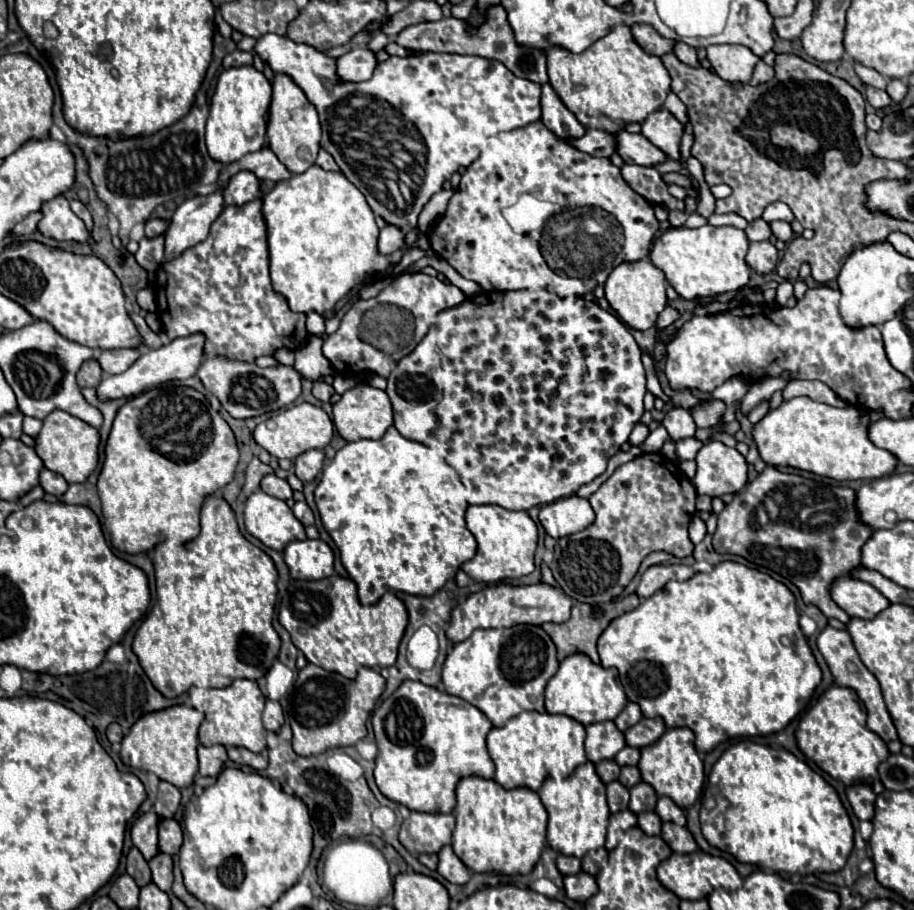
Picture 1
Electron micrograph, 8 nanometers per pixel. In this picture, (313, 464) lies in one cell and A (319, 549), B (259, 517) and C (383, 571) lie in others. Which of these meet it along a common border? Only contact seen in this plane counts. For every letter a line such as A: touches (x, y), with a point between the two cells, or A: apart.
A: apart
B: apart
C: touches (322, 469)

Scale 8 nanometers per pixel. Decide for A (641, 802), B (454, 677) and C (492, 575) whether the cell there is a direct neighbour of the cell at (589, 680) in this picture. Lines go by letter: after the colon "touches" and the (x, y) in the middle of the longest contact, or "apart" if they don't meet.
A: apart
B: touches (546, 684)
C: apart

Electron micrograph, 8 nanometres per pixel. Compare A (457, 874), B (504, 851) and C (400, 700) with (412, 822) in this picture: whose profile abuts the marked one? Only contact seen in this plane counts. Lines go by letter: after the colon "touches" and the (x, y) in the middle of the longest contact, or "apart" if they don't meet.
A: touches (443, 846)
B: touches (453, 829)
C: touches (432, 812)

